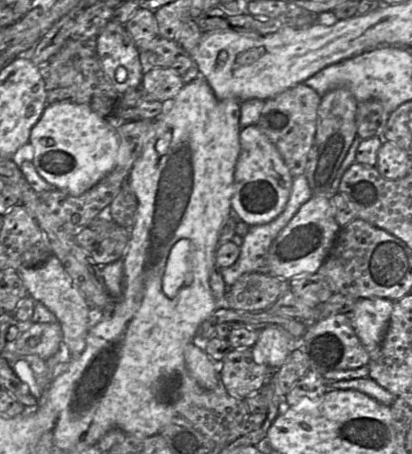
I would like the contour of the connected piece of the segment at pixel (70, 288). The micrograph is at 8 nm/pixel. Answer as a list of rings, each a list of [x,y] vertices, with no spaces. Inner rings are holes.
[[[52,254],[48,259],[35,267],[17,270],[27,293],[35,302],[46,306],[56,317],[62,329],[62,341],[58,351],[46,361],[46,366],[54,368],[53,379],[65,370],[67,364],[77,358],[85,349],[86,337],[89,330],[97,325],[104,317],[105,312],[89,306],[81,292],[73,284],[60,260]]]

